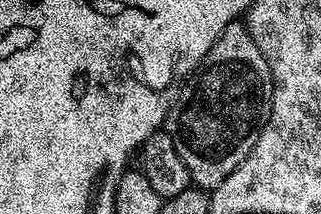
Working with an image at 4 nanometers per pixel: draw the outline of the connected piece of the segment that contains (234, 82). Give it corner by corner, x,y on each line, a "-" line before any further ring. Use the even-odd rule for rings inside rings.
244,21
227,24
219,40
215,40
211,52
203,56
197,69
189,75
165,117
164,133
171,136
175,152
187,168
190,183
206,192
212,192
219,184
223,184
223,180
227,180
227,176
231,176
231,172
243,164
247,152
255,148
255,140
259,140
259,132
265,127
272,107
273,78
269,75
267,60
263,60
263,52
259,52
255,40
251,40

